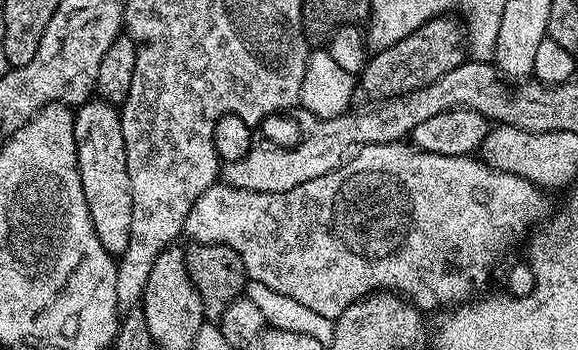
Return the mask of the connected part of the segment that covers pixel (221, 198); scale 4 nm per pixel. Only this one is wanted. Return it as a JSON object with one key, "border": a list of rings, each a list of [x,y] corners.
{"border":[[[398,141],[365,147],[339,169],[331,173],[323,173],[323,177],[315,177],[312,181],[303,181],[303,185],[295,185],[295,189],[287,189],[283,193],[248,191],[230,187],[228,183],[218,181],[197,198],[195,205],[191,205],[191,213],[187,213],[183,231],[186,236],[190,235],[193,243],[222,243],[235,249],[235,253],[239,253],[243,261],[245,273],[249,279],[267,285],[267,289],[275,289],[275,293],[283,293],[283,297],[291,297],[292,300],[299,301],[299,305],[307,305],[307,309],[319,313],[319,317],[336,321],[355,301],[378,291],[394,292],[408,299],[422,313],[437,310],[440,312],[454,305],[468,303],[478,293],[484,292],[481,290],[484,289],[493,266],[508,253],[509,247],[515,246],[521,238],[524,240],[538,224],[549,218],[551,206],[549,207],[549,199],[545,195],[548,194],[531,181],[523,177],[515,177],[513,173],[496,171],[478,158],[467,155],[427,153],[408,142]]]}

